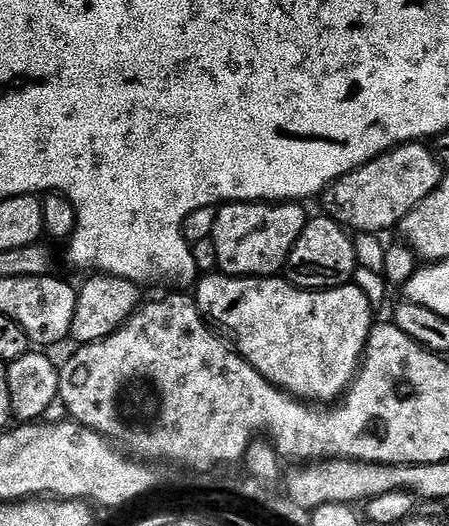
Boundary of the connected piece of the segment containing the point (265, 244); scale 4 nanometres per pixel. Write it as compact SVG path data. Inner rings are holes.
M236 201L226 203L218 209L216 227L212 238L214 257L217 268L227 277L272 277L281 274L286 268L286 261L290 257L296 239L304 231L308 220L308 213L302 210L298 203L255 203L252 201ZM250 225L270 225L258 233L250 231L244 245L240 245L228 261L228 239L230 235L246 235L252 229Z

